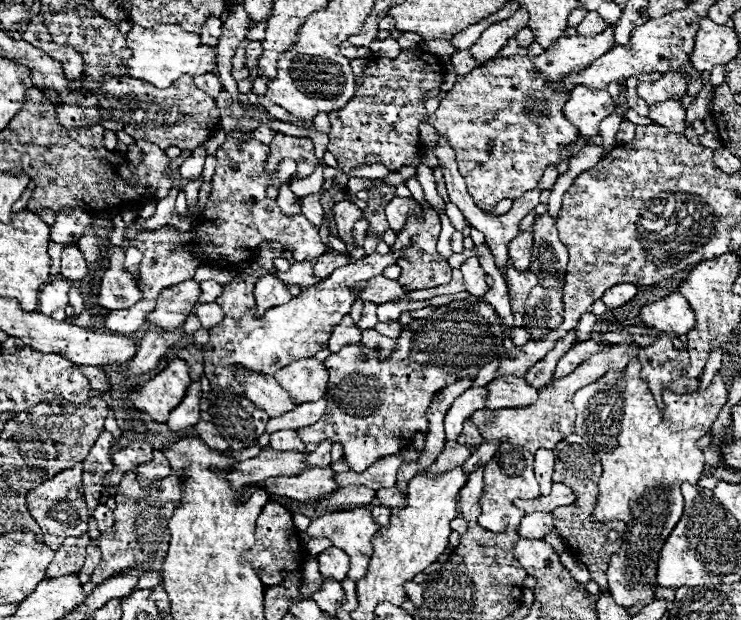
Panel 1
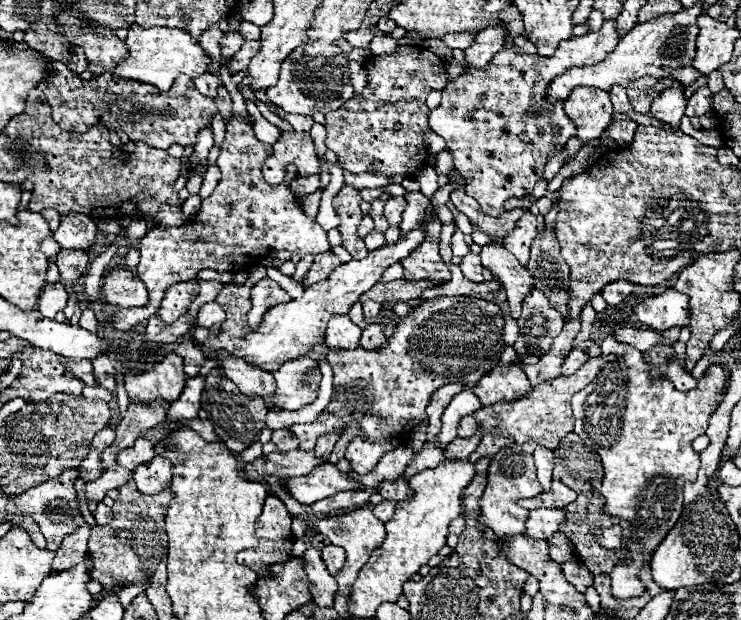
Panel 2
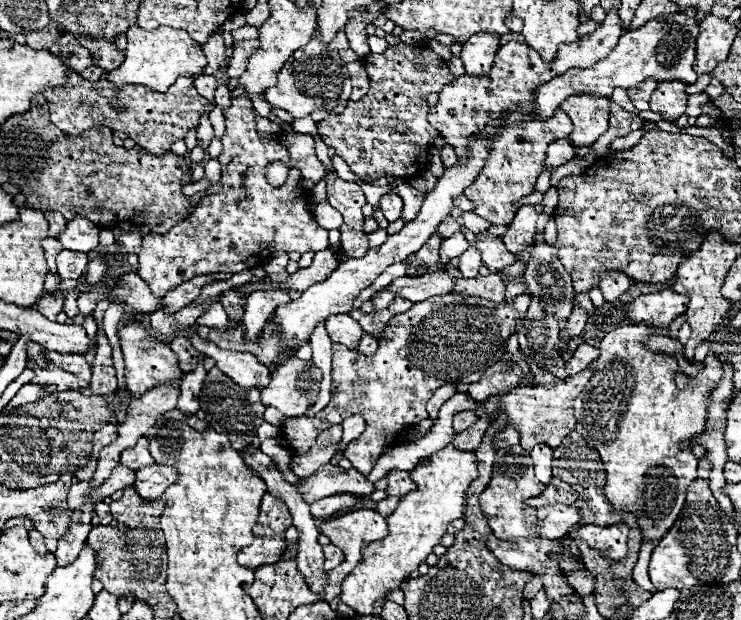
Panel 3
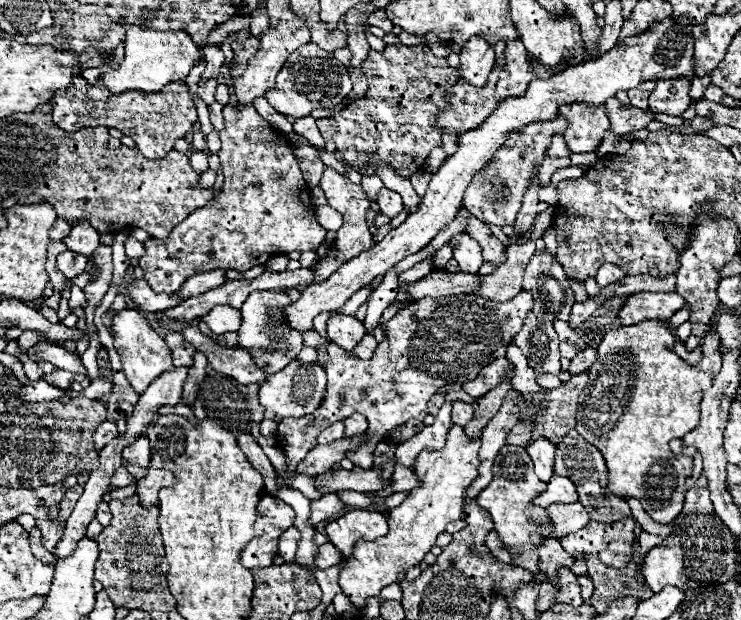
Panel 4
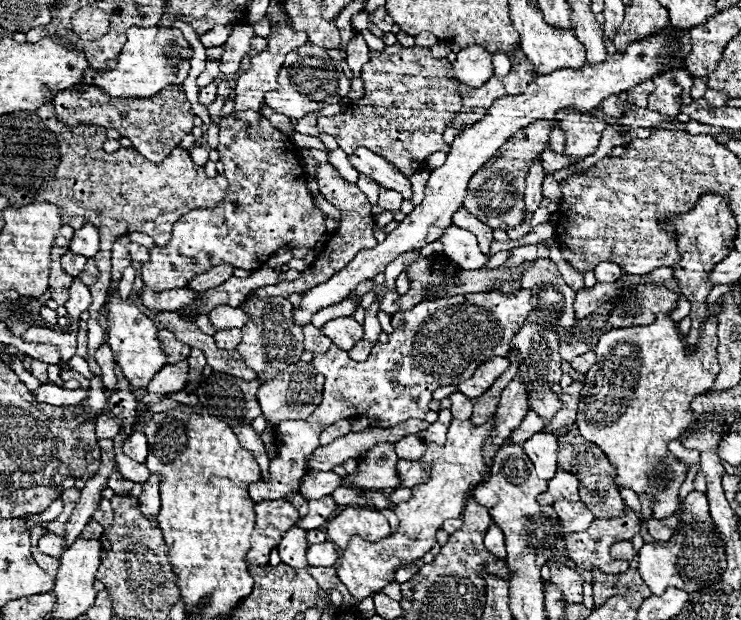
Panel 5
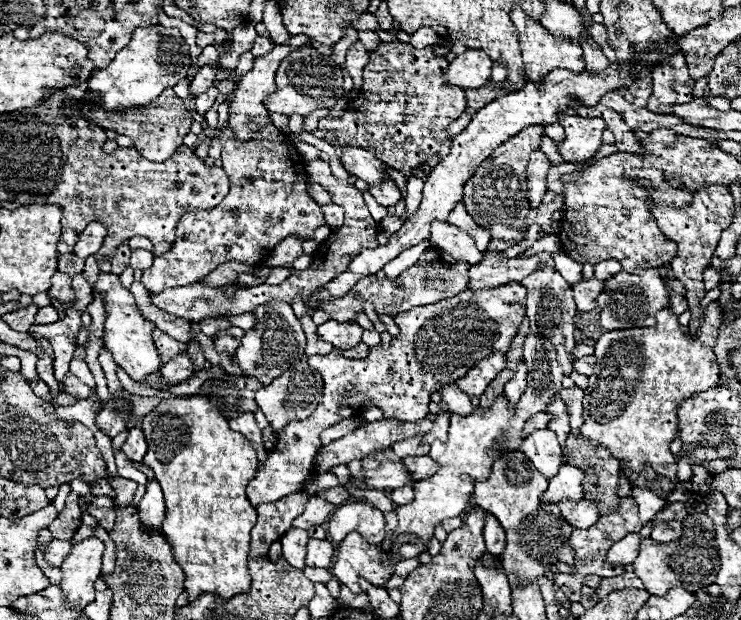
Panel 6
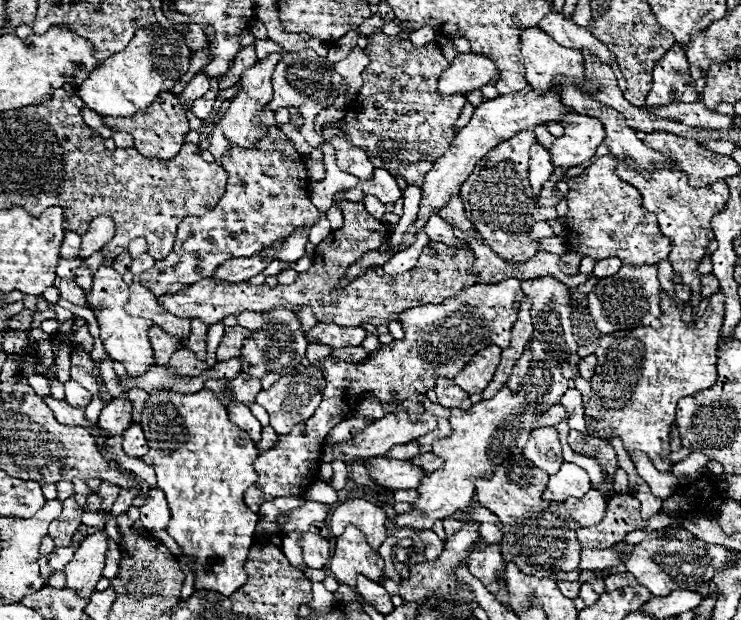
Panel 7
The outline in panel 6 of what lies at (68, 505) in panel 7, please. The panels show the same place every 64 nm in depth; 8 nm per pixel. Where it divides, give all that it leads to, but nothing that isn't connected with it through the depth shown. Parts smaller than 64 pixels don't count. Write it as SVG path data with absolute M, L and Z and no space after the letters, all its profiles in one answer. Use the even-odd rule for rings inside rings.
M70 492L64 510L58 514L58 518L48 526L54 538L58 540L72 540L74 528L78 522L78 494Z

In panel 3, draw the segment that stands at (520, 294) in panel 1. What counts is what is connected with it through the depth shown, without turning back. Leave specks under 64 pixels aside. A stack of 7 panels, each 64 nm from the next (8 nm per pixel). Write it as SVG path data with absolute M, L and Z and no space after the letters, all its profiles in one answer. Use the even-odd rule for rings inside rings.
M486 232L476 234L476 248L482 254L482 264L494 274L502 272L504 268L508 268L516 262L516 258L504 248L502 240L496 236L490 236ZM524 276L520 278L504 278L506 282L506 302L512 304L512 300L516 300L516 296L526 292L526 280Z

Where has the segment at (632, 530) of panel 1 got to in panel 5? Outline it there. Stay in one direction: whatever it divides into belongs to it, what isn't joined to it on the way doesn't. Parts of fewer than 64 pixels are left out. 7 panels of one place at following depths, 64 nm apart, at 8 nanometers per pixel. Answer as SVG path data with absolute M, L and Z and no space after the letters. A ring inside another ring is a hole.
M658 314L654 324L648 326L630 326L630 328L612 328L604 336L600 336L600 342L596 346L598 362L586 372L586 388L580 396L578 406L578 418L576 426L580 434L596 444L612 462L616 468L616 486L618 490L630 488L638 496L648 494L652 498L652 518L664 520L674 516L674 512L680 506L678 490L686 478L688 464L676 458L668 450L670 440L678 440L692 424L694 416L690 412L690 402L712 388L720 364L718 364L718 336L716 336L716 316L712 316L700 334L700 342L696 346L686 346L676 324L668 314ZM684 350L692 350L694 356L686 356Z

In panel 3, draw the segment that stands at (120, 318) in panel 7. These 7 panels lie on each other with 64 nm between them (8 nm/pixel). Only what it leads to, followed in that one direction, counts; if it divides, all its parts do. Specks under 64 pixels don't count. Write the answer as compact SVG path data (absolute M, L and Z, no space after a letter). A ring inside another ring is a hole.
M136 320L124 322L120 326L120 344L124 352L124 364L126 364L126 388L134 398L140 398L148 388L156 388L156 384L172 384L176 380L182 380L182 370L178 366L178 356L170 350L168 344L158 342L150 336L150 332Z

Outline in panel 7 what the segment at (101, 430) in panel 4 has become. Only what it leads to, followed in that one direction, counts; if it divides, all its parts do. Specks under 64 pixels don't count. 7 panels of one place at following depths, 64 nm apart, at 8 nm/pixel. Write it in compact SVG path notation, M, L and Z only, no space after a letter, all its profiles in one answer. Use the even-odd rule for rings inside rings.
M126 394L108 402L98 418L98 428L114 434L124 434L132 424L132 404L128 402Z

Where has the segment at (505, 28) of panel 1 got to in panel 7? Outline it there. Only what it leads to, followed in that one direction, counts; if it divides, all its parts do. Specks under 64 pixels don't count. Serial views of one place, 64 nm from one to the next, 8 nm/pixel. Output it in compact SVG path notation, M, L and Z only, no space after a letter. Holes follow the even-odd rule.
M474 52L458 54L452 60L450 68L446 68L440 74L438 88L440 88L440 94L444 96L454 94L454 92L466 94L470 90L490 84L496 74L498 74L498 68L486 56L480 56Z

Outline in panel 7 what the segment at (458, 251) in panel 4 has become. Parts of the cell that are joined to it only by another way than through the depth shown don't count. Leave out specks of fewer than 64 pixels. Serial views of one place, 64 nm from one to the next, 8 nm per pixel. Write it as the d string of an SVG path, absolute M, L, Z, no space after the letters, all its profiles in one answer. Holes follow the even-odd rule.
M430 216L430 220L424 226L424 232L434 242L442 242L442 244L448 244L452 248L468 248L470 250L470 242L466 242L462 238L456 238L452 226L444 218L440 218L440 216Z

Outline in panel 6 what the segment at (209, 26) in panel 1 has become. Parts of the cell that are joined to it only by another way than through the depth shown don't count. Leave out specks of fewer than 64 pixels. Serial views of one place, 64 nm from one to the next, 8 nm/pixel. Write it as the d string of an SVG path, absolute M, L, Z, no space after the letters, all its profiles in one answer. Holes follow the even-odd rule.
M206 64L206 66L202 66L200 68L200 72L194 76L194 80L192 80L192 84L190 84L190 92L192 94L202 94L202 92L206 92L212 84L214 84L214 80L216 80L216 64Z

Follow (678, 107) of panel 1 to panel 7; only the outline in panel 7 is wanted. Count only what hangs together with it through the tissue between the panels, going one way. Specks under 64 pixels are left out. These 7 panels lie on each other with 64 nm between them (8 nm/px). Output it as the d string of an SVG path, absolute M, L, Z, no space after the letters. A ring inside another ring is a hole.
M672 46L654 66L652 72L652 92L646 98L650 108L660 108L664 104L698 100L694 80L688 72L688 60L684 48Z

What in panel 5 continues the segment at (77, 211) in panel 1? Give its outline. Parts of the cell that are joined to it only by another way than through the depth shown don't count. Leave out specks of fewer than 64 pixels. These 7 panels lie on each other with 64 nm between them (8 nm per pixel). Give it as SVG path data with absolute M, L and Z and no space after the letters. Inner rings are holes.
M84 224L80 230L76 230L72 240L68 242L68 250L86 258L92 258L98 252L98 246L100 246L100 236L92 224Z

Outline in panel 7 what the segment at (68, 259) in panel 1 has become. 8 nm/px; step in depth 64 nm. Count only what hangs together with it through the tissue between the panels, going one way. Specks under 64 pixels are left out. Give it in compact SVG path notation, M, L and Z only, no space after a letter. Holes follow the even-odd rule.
M60 258L60 260L58 260L58 270L56 270L56 274L58 274L60 278L72 278L72 280L74 280L76 270L80 268L80 264L82 264L80 258L74 258L74 260L64 260L64 258Z

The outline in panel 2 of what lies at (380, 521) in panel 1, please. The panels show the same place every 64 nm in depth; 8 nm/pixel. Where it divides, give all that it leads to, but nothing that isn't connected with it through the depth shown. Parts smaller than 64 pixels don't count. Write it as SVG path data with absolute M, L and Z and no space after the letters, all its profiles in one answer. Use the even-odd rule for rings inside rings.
M380 502L376 508L374 508L374 516L378 516L378 520L382 522L388 522L392 516L394 516L394 502Z

